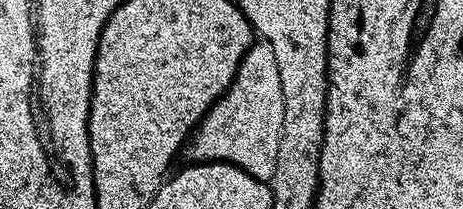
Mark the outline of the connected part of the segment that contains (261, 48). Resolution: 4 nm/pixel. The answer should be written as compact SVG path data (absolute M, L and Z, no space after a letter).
M259 39L250 46L240 68L233 78L232 84L214 102L213 108L205 114L190 136L186 153L195 162L228 162L248 172L254 179L268 182L275 174L276 158L279 156L280 140L284 124L284 92L280 83L280 68L277 67L276 56L266 41Z

